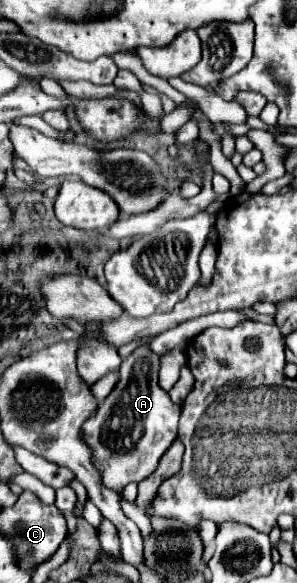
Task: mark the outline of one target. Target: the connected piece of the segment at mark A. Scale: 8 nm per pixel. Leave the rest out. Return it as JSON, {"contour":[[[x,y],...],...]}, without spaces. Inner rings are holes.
{"contour":[[[147,346],[137,348],[129,358],[123,360],[121,364],[121,378],[117,382],[117,386],[113,388],[113,392],[97,406],[97,412],[85,420],[85,424],[81,426],[81,438],[83,442],[89,446],[91,450],[91,462],[97,466],[97,470],[101,472],[103,484],[121,494],[123,488],[127,484],[139,484],[145,478],[149,478],[155,468],[159,458],[167,452],[167,448],[173,444],[173,440],[177,438],[177,420],[179,420],[179,412],[181,406],[173,404],[169,400],[169,394],[159,386],[157,382],[157,374],[159,374],[159,354],[153,354]]]}

